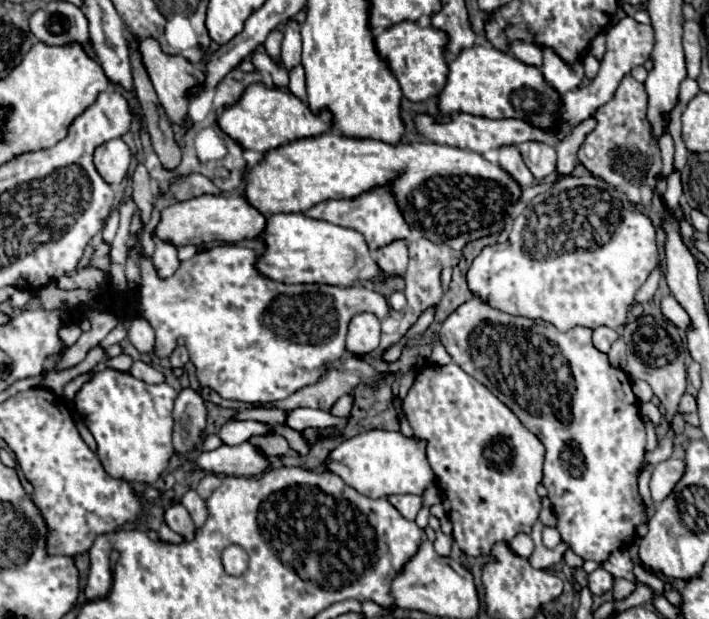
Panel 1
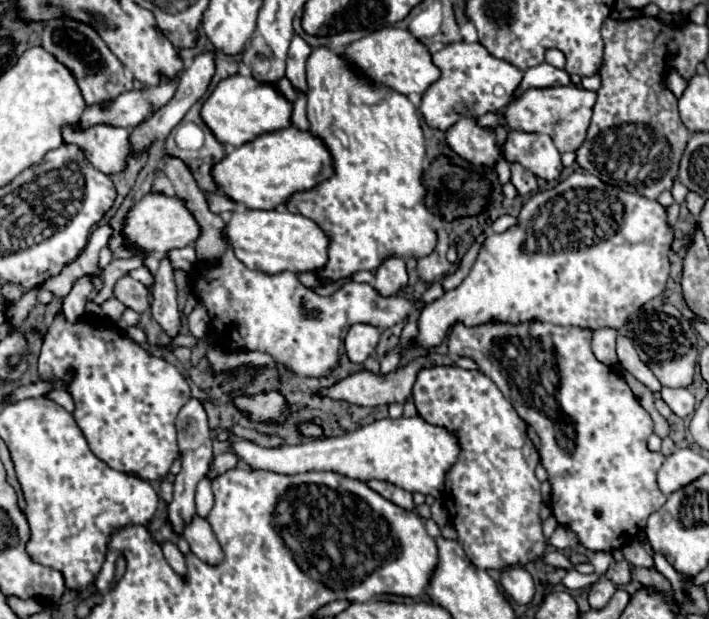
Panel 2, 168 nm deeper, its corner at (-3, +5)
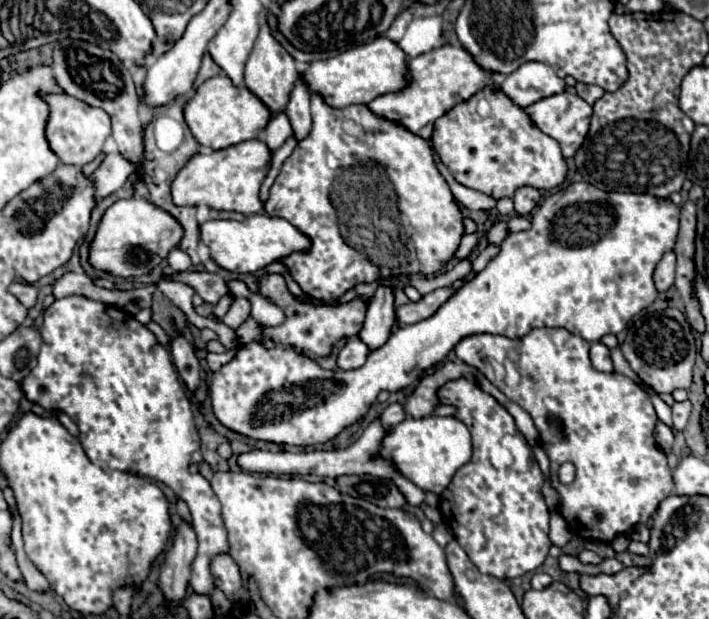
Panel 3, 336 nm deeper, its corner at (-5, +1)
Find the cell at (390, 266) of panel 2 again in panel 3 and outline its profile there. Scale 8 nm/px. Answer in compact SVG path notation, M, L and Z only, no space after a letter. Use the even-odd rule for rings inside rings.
M380 286L370 300L364 326L358 338L370 348L380 348L390 338L390 328L394 324L394 292L386 286Z

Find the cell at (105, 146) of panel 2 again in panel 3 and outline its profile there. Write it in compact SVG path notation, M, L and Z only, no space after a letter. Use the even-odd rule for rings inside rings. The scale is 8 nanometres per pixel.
M40 92L40 96L50 106L50 116L48 116L48 126L46 126L48 146L52 146L52 152L60 158L60 162L72 164L72 166L84 166L86 162L94 160L102 152L102 144L112 132L108 114L96 106L88 106L86 102L80 102L78 98L72 98L66 92L62 94Z

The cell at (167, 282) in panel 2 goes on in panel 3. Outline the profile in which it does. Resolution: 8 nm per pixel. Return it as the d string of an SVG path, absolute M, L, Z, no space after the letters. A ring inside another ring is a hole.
M174 336L170 348L172 348L174 366L178 368L180 378L184 380L190 392L196 392L200 384L200 362L194 354L194 346L184 336Z

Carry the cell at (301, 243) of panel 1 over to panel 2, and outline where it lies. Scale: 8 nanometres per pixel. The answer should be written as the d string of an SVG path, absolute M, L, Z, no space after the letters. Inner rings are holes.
M246 210L234 212L224 230L234 254L250 270L262 270L264 274L282 272L316 272L328 262L328 234L310 218L282 210Z

